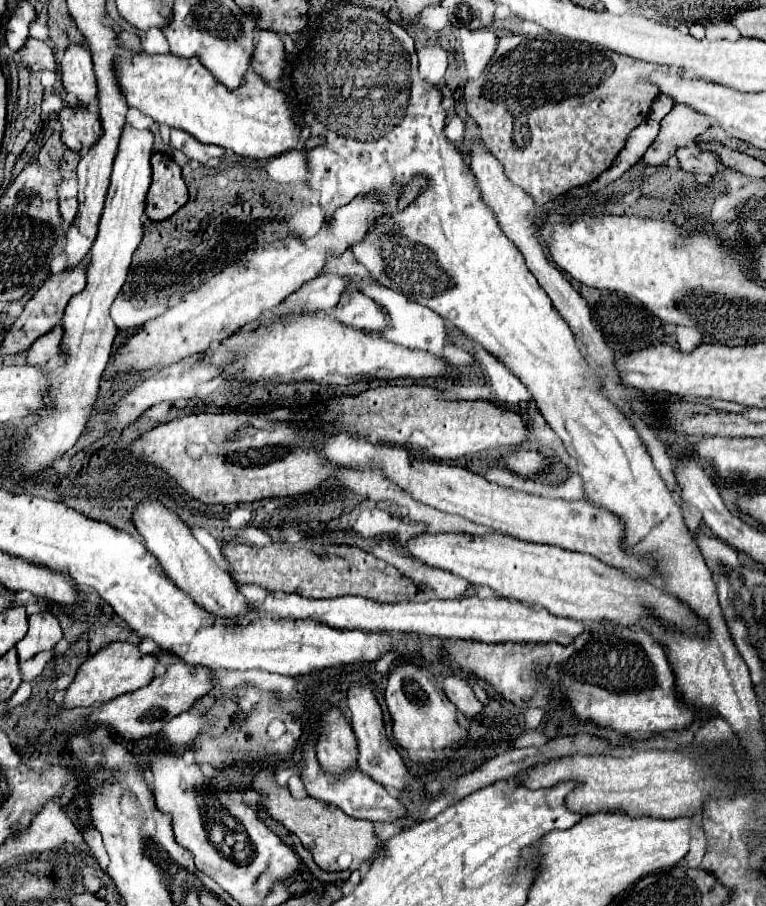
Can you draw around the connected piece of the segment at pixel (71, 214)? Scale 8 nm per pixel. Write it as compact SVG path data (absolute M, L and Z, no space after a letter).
M67 198L59 204L61 208L61 216L67 220L67 222L73 222L75 216L77 216L77 198Z

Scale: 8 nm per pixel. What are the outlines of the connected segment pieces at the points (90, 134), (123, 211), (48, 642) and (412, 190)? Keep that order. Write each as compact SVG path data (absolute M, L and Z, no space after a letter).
M63 106L57 120L63 126L61 140L75 152L89 148L89 144L93 144L93 140L101 136L99 114L91 112L85 106L79 106L79 108Z
M129 124L125 126L125 130L121 134L121 142L119 142L119 152L117 152L117 158L115 158L115 164L113 164L111 186L109 186L109 192L107 192L105 210L103 210L103 216L101 216L101 222L99 222L99 234L97 234L95 244L91 248L91 262L87 266L87 286L85 286L85 290L79 296L71 298L71 302L67 304L65 314L63 314L63 330L65 330L65 334L63 334L61 348L67 354L67 368L51 380L51 392L49 392L49 396L45 400L45 408L53 408L59 414L57 416L41 418L39 422L35 422L31 426L31 436L25 442L23 454L19 454L21 456L19 476L41 472L41 470L49 468L63 452L67 452L77 442L79 434L83 432L83 428L85 428L85 424L89 420L89 410L91 410L91 406L97 400L99 382L101 382L101 376L105 372L107 360L111 356L113 340L117 336L117 326L115 326L115 322L109 316L109 308L111 308L115 296L119 294L121 286L125 284L131 258L133 258L135 250L139 248L139 244L143 240L143 222L141 222L141 216L145 214L147 190L151 186L151 164L149 164L149 158L153 154L151 146L153 146L153 134L149 130L135 130Z
M49 610L31 614L29 630L27 630L25 638L15 646L19 660L25 662L43 650L53 650L53 646L61 638L63 638L63 632L61 632L61 626L59 626L59 620L55 618L55 614L51 614Z
M417 178L411 186L407 186L407 188L401 192L401 208L407 206L407 204L419 194L419 188L421 188L423 184L425 184L425 180L423 180L423 178Z

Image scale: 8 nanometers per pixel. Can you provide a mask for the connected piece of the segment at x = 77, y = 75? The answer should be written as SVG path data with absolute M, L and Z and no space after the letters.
M71 44L61 60L59 66L63 86L67 92L75 94L81 104L91 104L97 94L95 74L93 74L93 62L91 54L83 44Z

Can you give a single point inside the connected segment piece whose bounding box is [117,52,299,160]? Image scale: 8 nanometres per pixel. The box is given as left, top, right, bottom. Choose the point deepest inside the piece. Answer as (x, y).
(254, 120)

